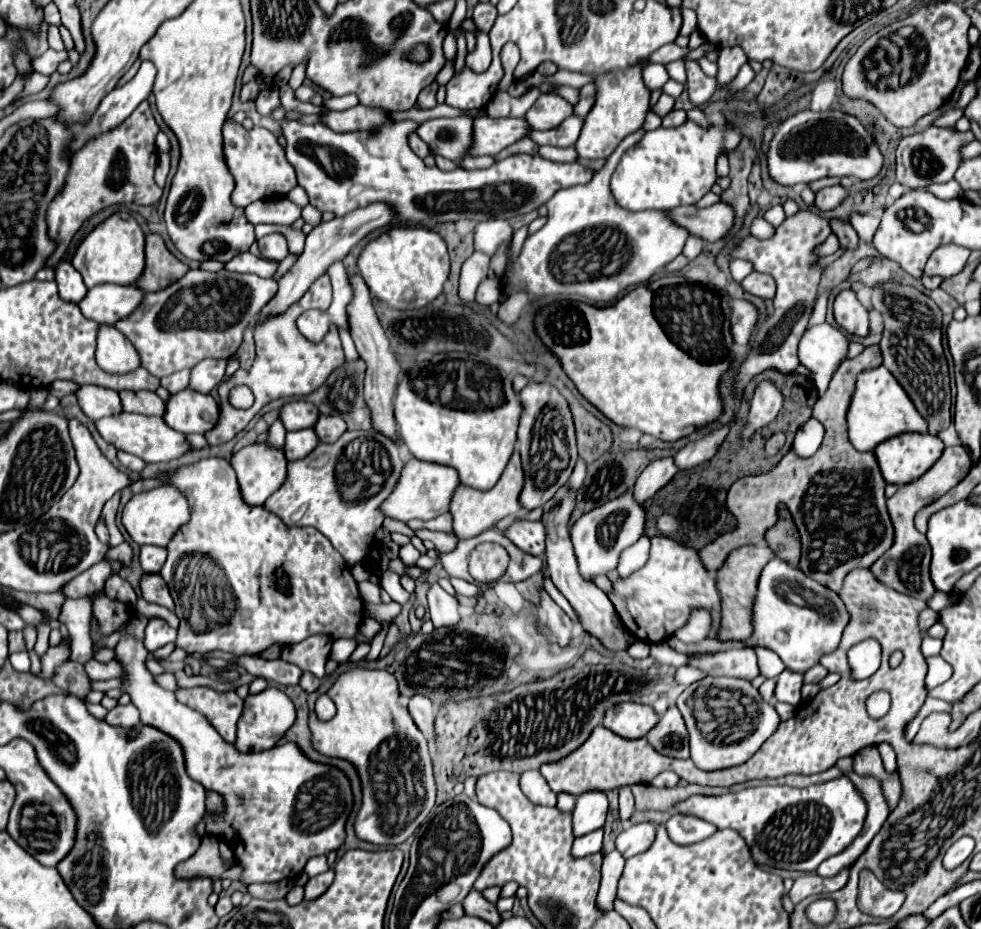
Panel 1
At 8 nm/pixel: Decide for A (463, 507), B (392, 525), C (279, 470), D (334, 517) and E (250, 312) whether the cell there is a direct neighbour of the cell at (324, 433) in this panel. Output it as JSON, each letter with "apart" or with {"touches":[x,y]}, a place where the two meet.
{"A":"apart","B":"apart","C":"apart","D":{"touches":[333,442]},"E":"apart"}

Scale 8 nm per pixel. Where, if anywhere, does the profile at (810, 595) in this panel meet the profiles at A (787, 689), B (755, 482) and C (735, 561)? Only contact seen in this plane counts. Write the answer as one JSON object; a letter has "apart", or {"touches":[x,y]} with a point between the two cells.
{"A":{"touches":[794,671]},"B":{"touches":[817,581]},"C":{"touches":[754,599]}}

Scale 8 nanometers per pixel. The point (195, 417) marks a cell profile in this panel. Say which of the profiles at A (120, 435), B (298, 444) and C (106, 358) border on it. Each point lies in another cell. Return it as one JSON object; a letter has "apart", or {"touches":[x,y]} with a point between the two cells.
{"A":{"touches":[173,428]},"B":"apart","C":"apart"}

